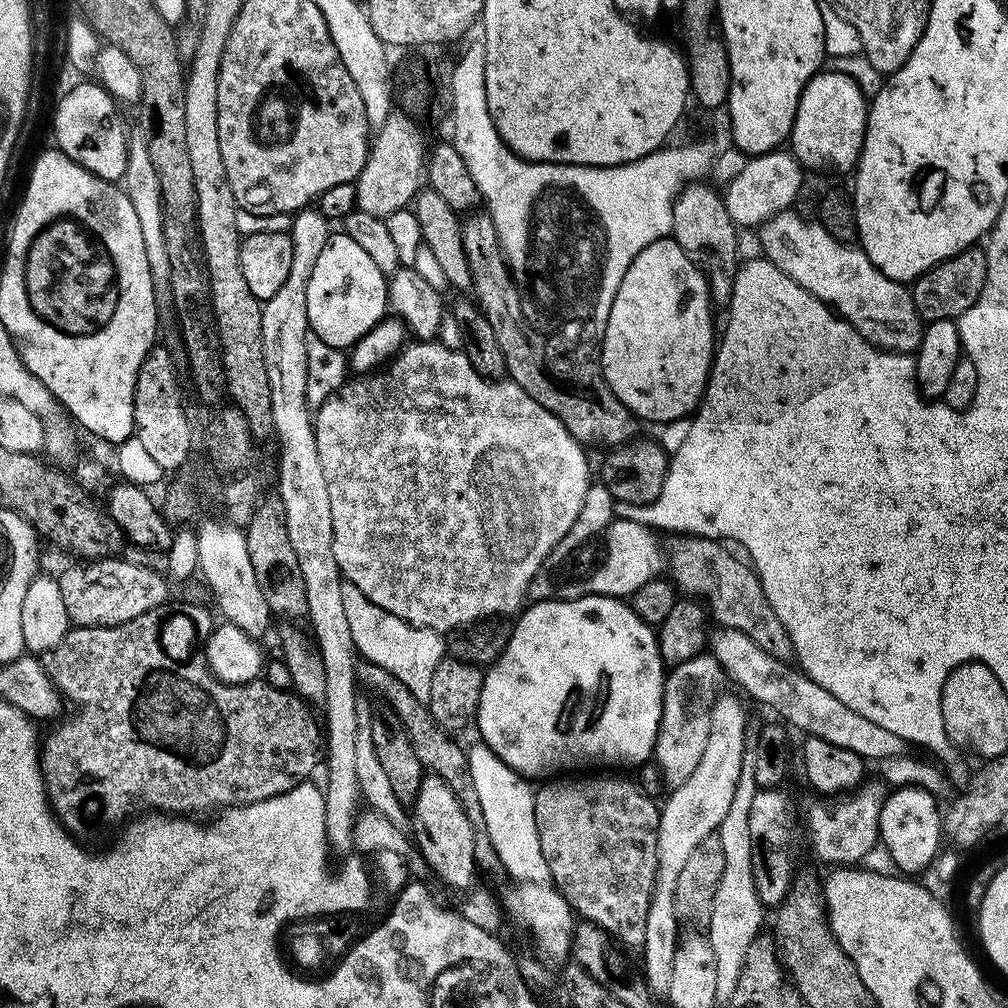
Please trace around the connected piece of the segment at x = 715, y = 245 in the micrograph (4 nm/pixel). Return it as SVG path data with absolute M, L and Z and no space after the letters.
M704 182L685 185L677 195L672 223L672 238L682 246L692 261L704 269L709 285L709 292L715 305L727 305L732 296L732 279L740 257L738 258L738 228L728 216L723 197Z

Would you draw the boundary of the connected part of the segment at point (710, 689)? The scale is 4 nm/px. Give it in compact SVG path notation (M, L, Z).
M711 654L694 656L675 665L664 682L662 722L658 726L654 763L660 768L663 783L669 789L682 786L698 767L706 738L710 738L710 714L721 695L720 683L725 683L725 672Z

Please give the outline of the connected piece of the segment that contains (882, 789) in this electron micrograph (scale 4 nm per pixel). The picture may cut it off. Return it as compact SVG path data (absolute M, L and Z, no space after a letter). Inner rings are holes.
M868 778L865 779L863 782L856 785L855 788L851 789L847 794L840 794L837 795L835 798L829 799L832 800L828 804L828 808L824 804L812 804L808 808L808 813L804 816L804 824L808 827L808 840L810 843L816 847L816 856L820 860L829 860L832 863L832 866L856 866L859 865L861 862L860 860L864 860L867 858L868 855L872 852L872 847L877 847L879 838L880 838L880 815L882 814L882 806L886 802L886 798L888 797L888 793L890 788L887 784L884 783L879 778Z

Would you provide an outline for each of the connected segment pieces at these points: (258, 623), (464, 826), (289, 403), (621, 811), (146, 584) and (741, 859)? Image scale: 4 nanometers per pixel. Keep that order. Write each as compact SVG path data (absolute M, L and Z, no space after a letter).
M222 518L208 520L195 529L198 542L198 572L204 575L209 588L216 594L216 604L227 623L238 626L253 638L268 628L270 613L262 590L258 590L258 578L254 578L254 566L250 566L250 550L246 550L244 529L227 524Z
M431 774L425 775L422 786L416 795L415 804L410 808L411 835L415 847L424 855L424 860L452 888L468 890L478 877L476 859L474 858L474 826L466 818L466 810L454 798L454 790L442 782L442 778Z
M316 208L301 209L294 217L292 226L289 231L291 241L294 242L294 255L293 261L290 266L290 275L283 282L281 289L274 294L273 298L266 300L261 305L262 312L262 346L263 357L266 361L267 378L270 379L270 398L271 398L271 416L272 424L274 427L275 439L280 439L280 492L278 498L284 504L284 517L286 518L286 530L290 530L290 546L294 546L294 555L298 557L298 567L302 569L302 582L306 582L306 606L308 607L307 621L312 622L312 630L314 635L314 642L318 647L320 657L322 658L322 666L326 670L326 702L322 706L323 712L326 712L326 764L328 760L328 785L323 785L322 791L324 793L324 833L326 840L333 849L336 848L340 852L353 851L354 837L356 834L356 817L362 808L362 799L359 792L358 777L357 777L357 709L355 700L358 695L358 681L356 679L356 665L358 663L358 653L354 646L354 638L350 634L350 622L346 622L346 609L342 606L342 586L345 581L340 574L340 567L334 558L334 518L330 518L330 493L326 487L326 477L322 470L322 461L318 459L318 442L316 441L316 426L312 415L312 410L307 404L307 338L310 335L309 318L306 313L306 293L307 287L310 282L310 277L314 272L315 263L318 262L318 257L322 254L322 249L326 246L326 242L332 235L331 223L325 219L323 215Z
M568 774L563 778L552 778L541 783L534 792L534 822L538 830L538 842L542 850L542 858L546 858L548 867L548 880L551 887L555 888L567 900L571 911L581 921L596 924L616 942L617 945L625 944L628 948L643 949L646 938L646 916L650 914L652 891L656 885L656 871L658 870L658 826L660 825L660 808L657 801L647 795L635 779L627 780L624 774Z
M120 559L72 562L76 564L59 573L62 602L66 602L66 614L75 627L105 628L125 624L169 599L168 584L154 569Z
M745 755L742 762L742 774L738 774L738 787L734 790L734 802L722 818L718 835L721 840L725 866L722 871L718 890L714 895L713 909L710 910L706 935L714 950L714 966L718 970L717 1001L727 1002L738 986L738 974L742 974L742 962L746 959L746 949L750 942L761 935L764 924L764 905L758 898L754 886L754 866L752 865L752 843L750 842L750 805L754 803L754 794L758 791L754 778L754 758Z

